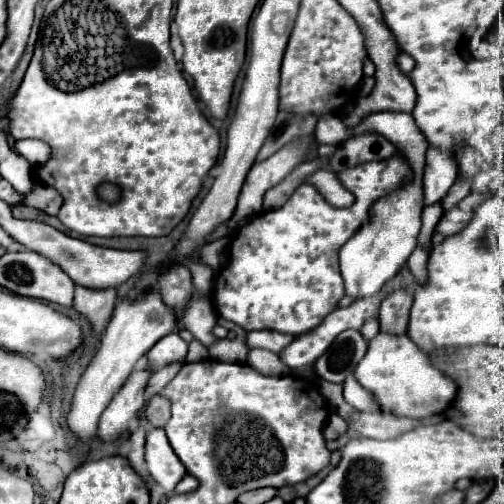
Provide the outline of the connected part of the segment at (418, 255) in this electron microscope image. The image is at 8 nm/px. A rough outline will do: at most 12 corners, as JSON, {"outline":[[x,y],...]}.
{"outline":[[417,247],[411,253],[407,267],[419,281],[427,285],[429,253]]}

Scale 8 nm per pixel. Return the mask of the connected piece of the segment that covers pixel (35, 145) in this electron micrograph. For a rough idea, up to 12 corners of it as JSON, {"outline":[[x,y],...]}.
{"outline":[[35,139],[17,141],[33,167],[47,163],[51,147]]}

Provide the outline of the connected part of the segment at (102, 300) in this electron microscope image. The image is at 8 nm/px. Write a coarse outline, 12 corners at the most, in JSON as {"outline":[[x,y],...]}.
{"outline":[[77,285],[75,309],[103,331],[115,307],[115,289]]}

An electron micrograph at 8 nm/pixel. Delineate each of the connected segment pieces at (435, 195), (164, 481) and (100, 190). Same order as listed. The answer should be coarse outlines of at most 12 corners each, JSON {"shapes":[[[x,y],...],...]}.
{"shapes":[[[429,145],[425,205],[441,201],[457,179],[451,153]],[[149,429],[149,475],[173,493],[187,475],[163,429]],[[101,183],[97,195],[103,201],[117,203],[121,187],[111,183]]]}

